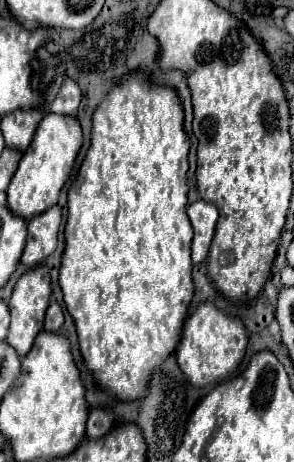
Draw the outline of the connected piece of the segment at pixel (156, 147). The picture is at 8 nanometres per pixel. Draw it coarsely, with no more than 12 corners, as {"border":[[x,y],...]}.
{"border":[[183,108],[93,116],[59,284],[101,390],[141,400],[193,286]]}

